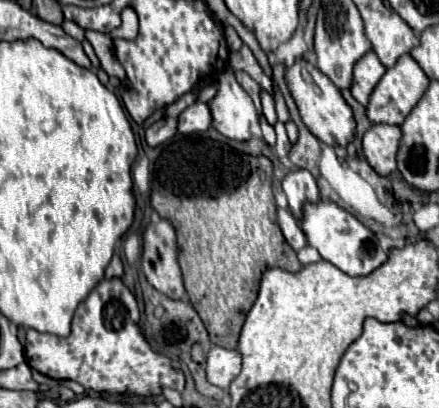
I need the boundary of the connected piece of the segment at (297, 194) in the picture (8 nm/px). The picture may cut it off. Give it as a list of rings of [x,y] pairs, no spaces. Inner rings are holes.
[[[303,168],[289,172],[285,176],[283,192],[287,194],[289,208],[295,218],[301,218],[303,202],[317,202],[319,200],[319,190],[317,190],[315,178],[309,174],[309,170],[303,170]]]

